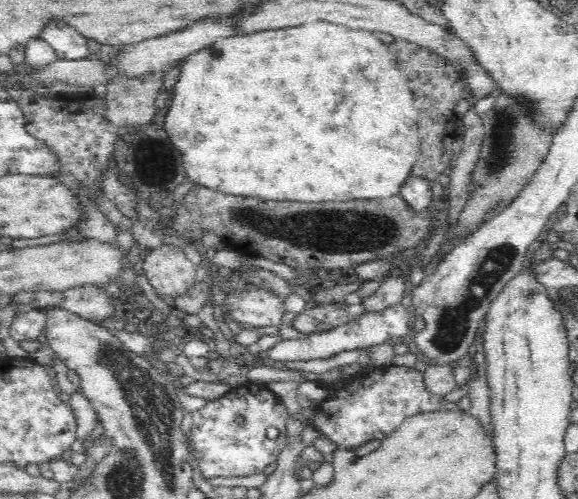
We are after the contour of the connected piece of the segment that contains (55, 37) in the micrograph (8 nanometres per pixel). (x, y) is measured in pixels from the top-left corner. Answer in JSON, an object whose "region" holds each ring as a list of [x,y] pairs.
{"region":[[[60,17],[50,19],[39,29],[40,39],[54,48],[60,61],[84,59],[89,55],[86,37],[74,25],[68,25]]]}

